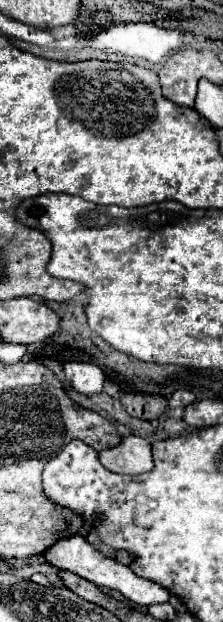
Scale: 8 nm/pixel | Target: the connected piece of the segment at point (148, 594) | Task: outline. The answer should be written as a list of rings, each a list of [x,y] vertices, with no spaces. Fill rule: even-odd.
[[[70,536],[70,538],[62,538],[58,542],[54,542],[46,552],[46,562],[60,568],[60,570],[70,570],[74,574],[78,574],[80,578],[96,584],[96,586],[104,586],[116,592],[122,592],[124,598],[132,600],[138,606],[150,606],[150,604],[162,604],[170,600],[170,592],[166,588],[160,588],[158,584],[152,584],[150,580],[140,580],[140,576],[136,576],[128,566],[114,562],[112,558],[102,556],[94,546],[90,546],[82,536]]]

